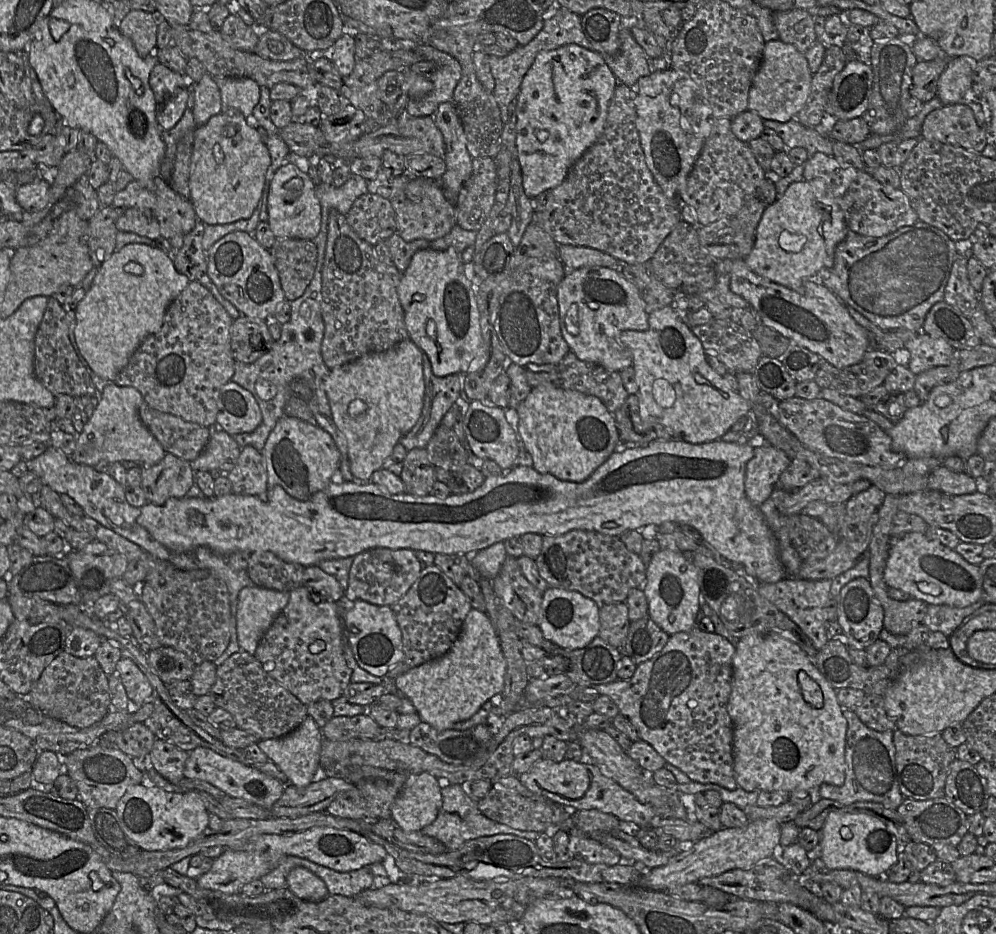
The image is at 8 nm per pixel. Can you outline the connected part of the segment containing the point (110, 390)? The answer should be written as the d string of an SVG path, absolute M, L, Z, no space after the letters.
M109 382L100 394L93 415L78 434L71 459L93 467L102 460L110 463L130 460L140 463L141 466L159 463L166 452L139 417L139 407L143 402L144 398L136 388Z

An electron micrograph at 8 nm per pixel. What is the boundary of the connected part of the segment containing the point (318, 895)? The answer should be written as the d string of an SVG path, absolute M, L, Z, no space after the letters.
M303 867L293 868L286 883L287 888L303 901L317 902L329 895L325 882Z

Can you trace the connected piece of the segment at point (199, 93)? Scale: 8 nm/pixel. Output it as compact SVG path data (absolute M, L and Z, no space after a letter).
M208 72L194 84L194 94L192 113L197 126L204 125L212 116L222 112L219 87Z

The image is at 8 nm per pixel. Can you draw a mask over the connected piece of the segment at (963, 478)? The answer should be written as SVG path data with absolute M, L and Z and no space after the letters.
M943 464L928 474L928 489L949 495L972 494L977 491L974 478L965 472L956 473Z

